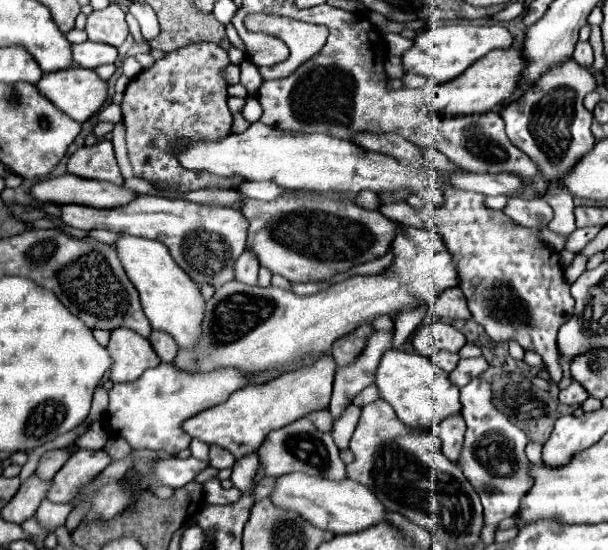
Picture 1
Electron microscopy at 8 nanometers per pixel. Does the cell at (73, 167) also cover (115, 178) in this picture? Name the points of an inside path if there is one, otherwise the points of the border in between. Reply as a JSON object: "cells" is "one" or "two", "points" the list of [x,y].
{"cells":"one","points":[[94,175]]}

